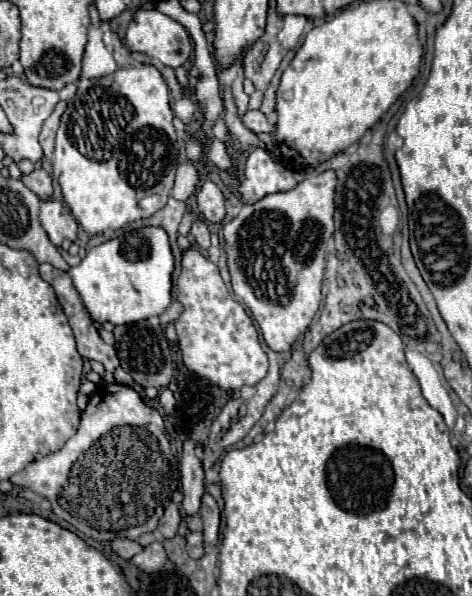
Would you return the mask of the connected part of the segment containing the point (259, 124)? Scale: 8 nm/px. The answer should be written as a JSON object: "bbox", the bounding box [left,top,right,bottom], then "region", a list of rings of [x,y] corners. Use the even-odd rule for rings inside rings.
{"bbox":[243,111,275,135],"region":[[[247,111],[247,113],[243,115],[243,123],[245,123],[251,131],[255,131],[257,135],[259,135],[259,133],[273,133],[273,131],[275,131],[275,125],[271,125],[261,111]]]}

